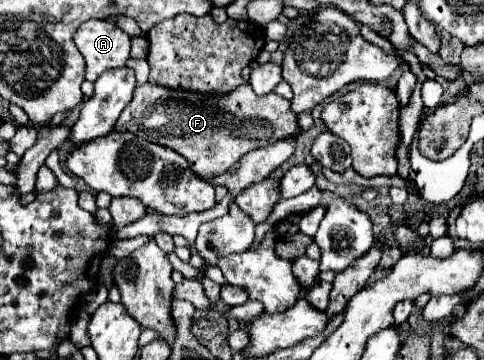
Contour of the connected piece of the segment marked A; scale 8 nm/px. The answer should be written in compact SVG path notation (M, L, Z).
M87 20L75 32L75 44L87 62L85 78L95 82L105 70L125 66L131 38L111 20Z

